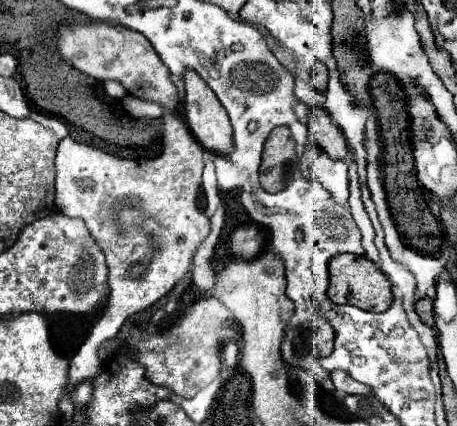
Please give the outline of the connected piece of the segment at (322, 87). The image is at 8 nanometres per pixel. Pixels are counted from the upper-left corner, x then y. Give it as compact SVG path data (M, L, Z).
M316 61L310 69L310 83L318 93L326 91L326 83L328 83L328 71L326 65L322 61Z

